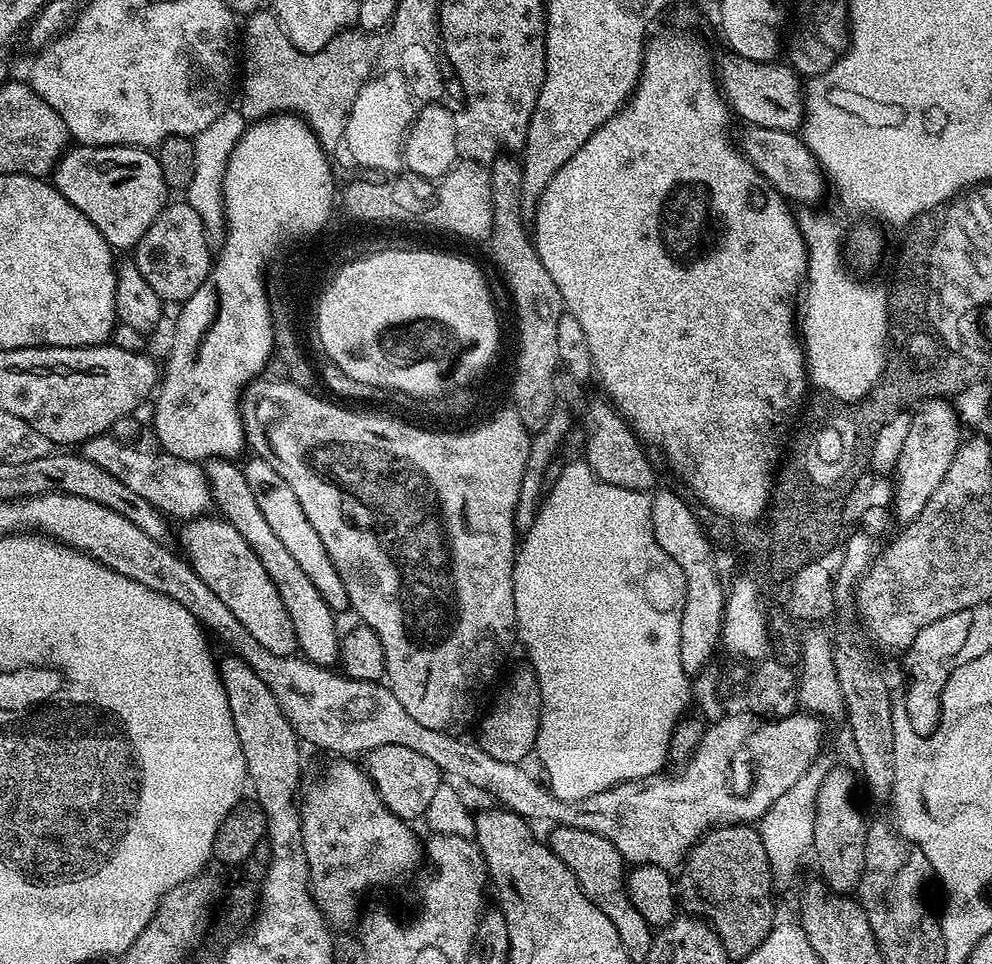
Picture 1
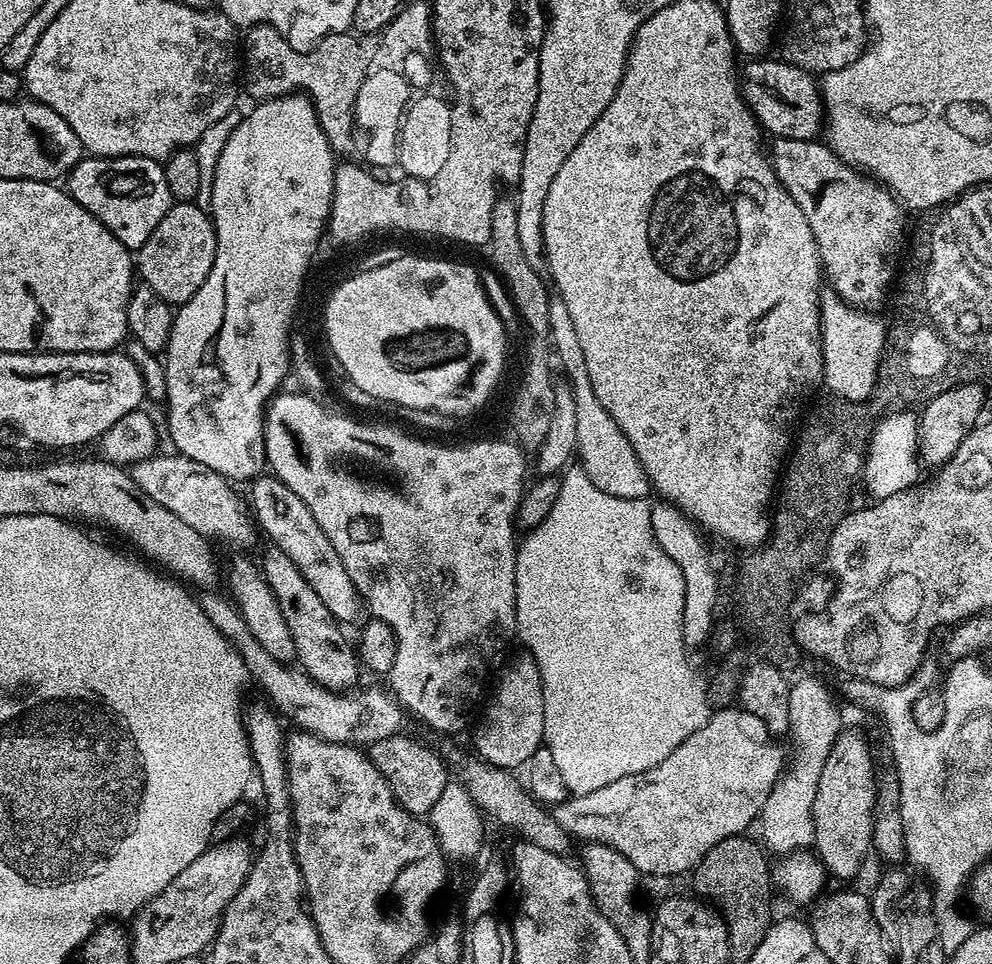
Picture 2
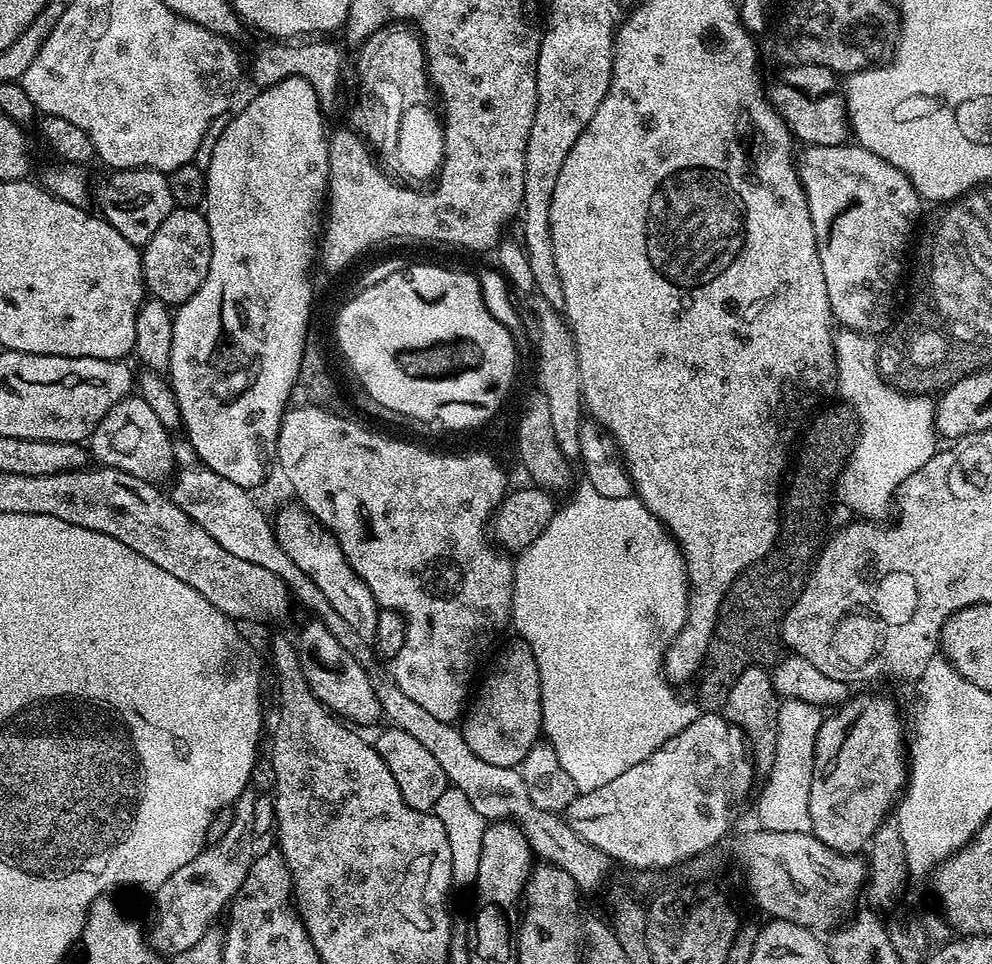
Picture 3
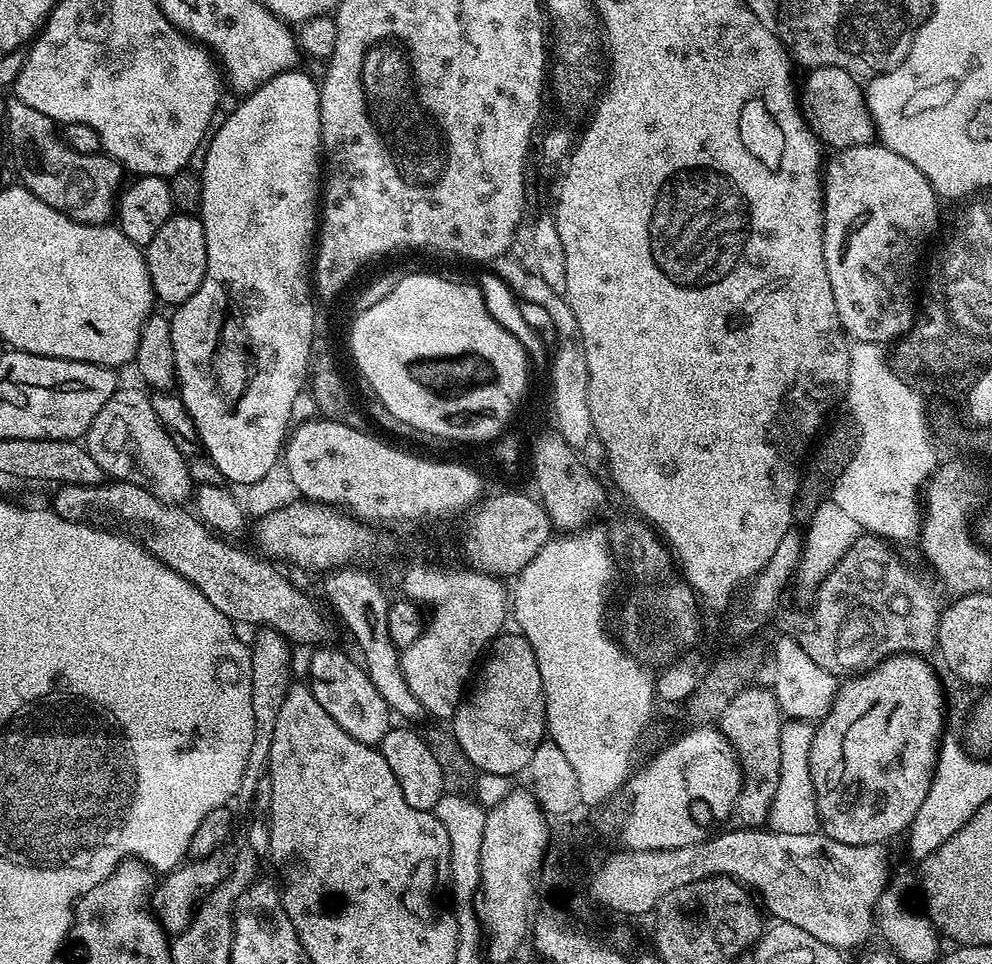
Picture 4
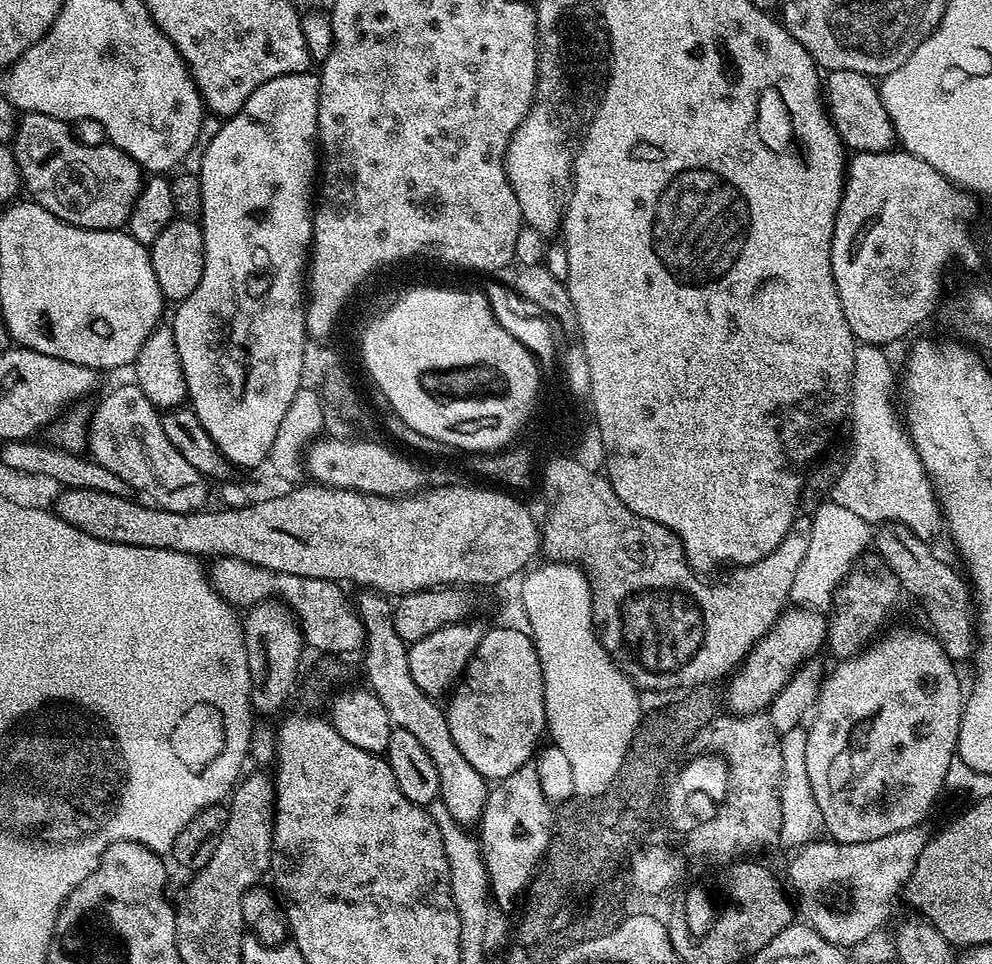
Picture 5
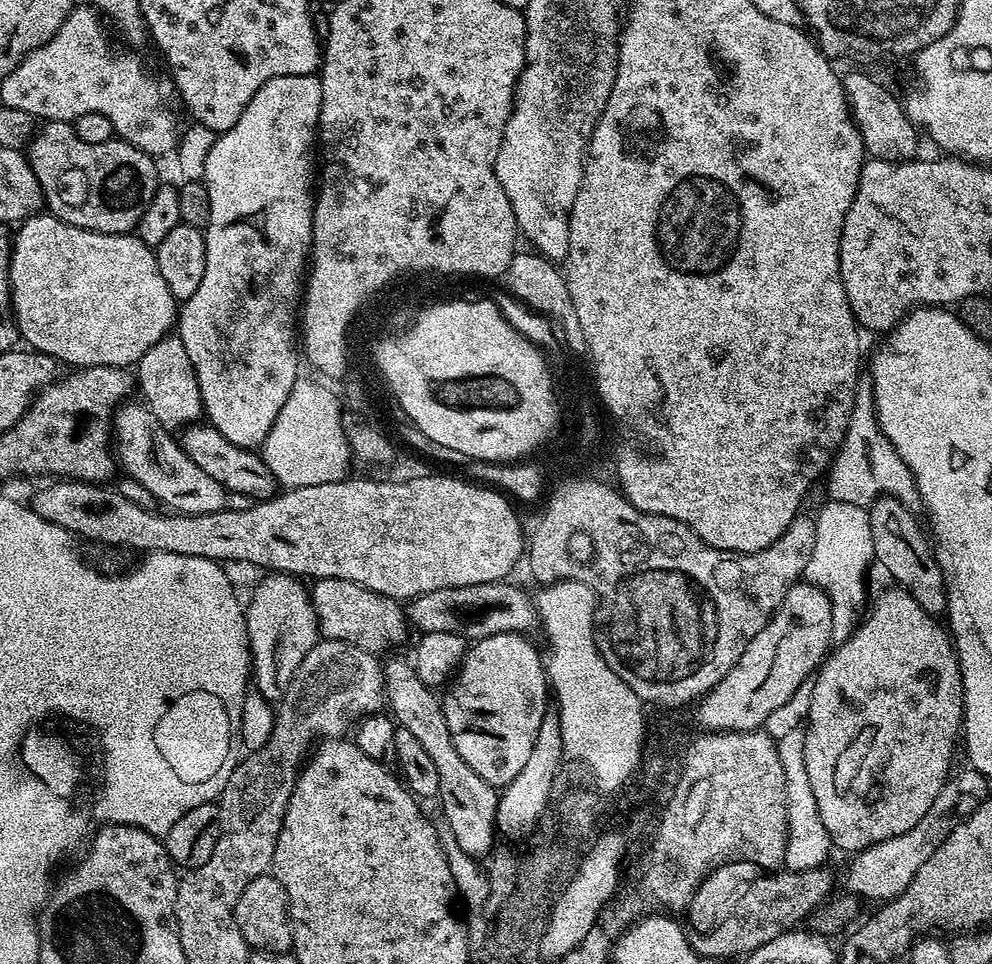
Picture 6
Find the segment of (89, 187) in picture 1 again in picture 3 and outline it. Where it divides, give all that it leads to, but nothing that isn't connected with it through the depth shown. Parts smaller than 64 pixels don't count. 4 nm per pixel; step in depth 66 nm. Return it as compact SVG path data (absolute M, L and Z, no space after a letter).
M122 168L113 171L100 185L95 185L94 200L100 203L99 215L126 242L142 246L150 238L154 238L154 230L166 222L174 207L170 194L170 182L163 172L156 172L152 168Z

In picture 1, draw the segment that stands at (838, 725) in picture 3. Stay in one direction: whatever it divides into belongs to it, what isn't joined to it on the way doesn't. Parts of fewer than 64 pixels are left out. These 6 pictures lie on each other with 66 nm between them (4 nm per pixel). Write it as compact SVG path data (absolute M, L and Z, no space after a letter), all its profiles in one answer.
M836 766L829 767L826 778L822 782L822 786L820 787L820 790L818 792L818 802L816 803L816 817L814 818L814 842L812 843L814 856L817 856L816 864L818 867L820 867L821 873L819 872L819 875L822 877L824 883L827 884L833 892L842 892L845 894L855 893L860 887L860 879L862 878L862 874L864 873L864 847L866 846L866 842L869 838L868 824L866 823L866 819L864 820L863 814L860 813L859 806L856 805L856 780L858 784L858 776L855 771L853 772L854 773L852 773L848 768L836 768Z

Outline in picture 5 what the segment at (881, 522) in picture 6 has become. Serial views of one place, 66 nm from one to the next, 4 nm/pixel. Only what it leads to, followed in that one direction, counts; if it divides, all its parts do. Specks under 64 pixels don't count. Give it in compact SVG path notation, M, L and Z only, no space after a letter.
M881 524L874 532L875 555L894 573L900 582L900 587L920 603L924 616L929 620L931 631L940 645L946 650L948 657L954 662L961 662L973 655L976 642L976 616L974 615L974 597L966 583L943 560L936 556L929 541L923 540L914 530L901 524Z

